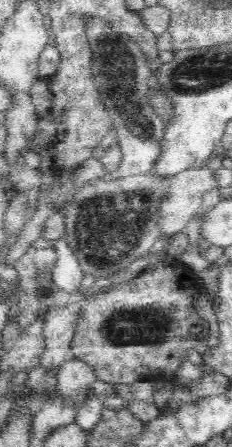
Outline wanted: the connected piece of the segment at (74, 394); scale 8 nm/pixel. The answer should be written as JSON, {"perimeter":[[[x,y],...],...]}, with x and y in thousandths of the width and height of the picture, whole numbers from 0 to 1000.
{"perimeter":[[[310,801],[259,819],[241,834],[246,879],[280,899],[315,904],[362,899],[379,888],[388,861],[414,850],[401,826],[379,812]]]}

